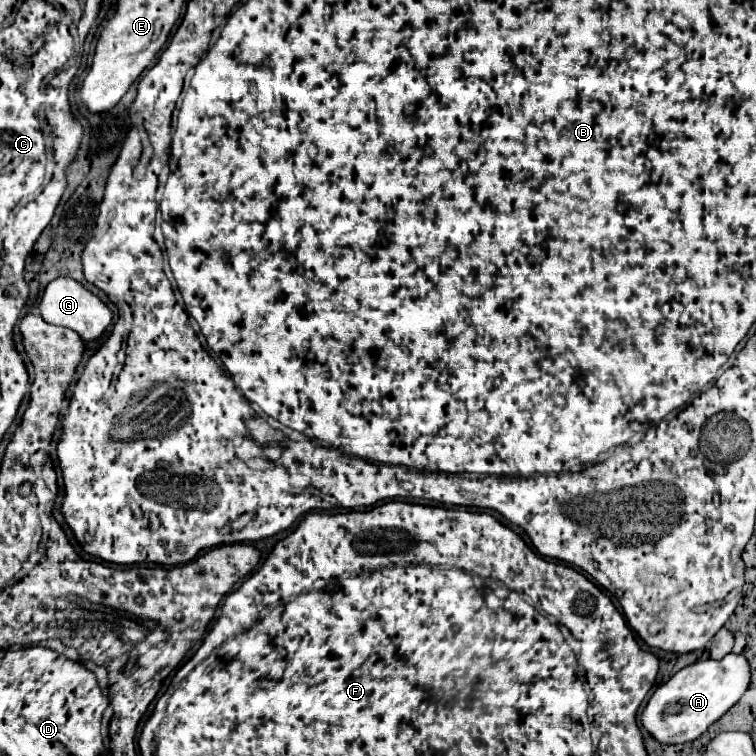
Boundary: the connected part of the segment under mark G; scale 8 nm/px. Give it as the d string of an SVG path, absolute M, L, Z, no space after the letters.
M65 276L49 282L49 286L45 288L43 298L39 302L39 312L41 312L41 316L49 324L75 330L83 340L95 340L95 338L99 338L111 326L111 322L113 322L113 312L109 310L109 306L99 296L95 296L93 292L89 292L77 280L65 278Z

